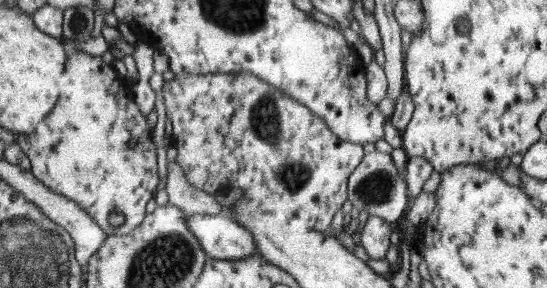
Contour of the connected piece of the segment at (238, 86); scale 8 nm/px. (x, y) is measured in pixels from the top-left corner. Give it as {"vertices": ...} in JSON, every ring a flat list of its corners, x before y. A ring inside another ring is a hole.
{"vertices":[[248,72,175,75,173,79,163,83,162,92,165,98,163,101,165,101,165,106,167,107,167,118,169,118,173,126,170,140,171,145,177,149,175,162,176,165,179,165,179,168,183,171,185,178,191,185,195,185,197,189,214,195,226,193,231,189,235,189,235,187,239,187,245,193,243,198,251,201,251,203,255,203,255,205,261,205,263,211,273,211,275,215,279,215,283,219,287,219,289,213,291,213,291,217,295,213,303,221,309,221,313,231,325,231,325,229,330,228,335,213,341,209,341,206,347,199,348,178,363,160,363,146,339,140,329,130,325,119,315,115,309,108,298,102,298,100,293,100,291,96,284,95,284,92,279,87,273,87,273,84]]}

